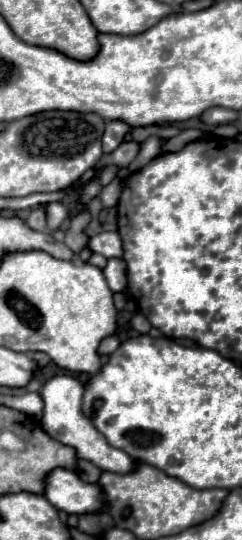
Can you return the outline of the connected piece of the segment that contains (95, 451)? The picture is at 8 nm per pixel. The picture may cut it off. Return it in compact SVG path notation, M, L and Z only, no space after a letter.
M54 376L48 382L42 384L40 396L44 400L44 412L42 412L42 430L56 438L58 442L70 446L76 450L78 458L84 458L92 464L96 464L100 470L112 470L118 474L126 474L134 468L134 460L120 448L114 448L108 444L108 440L94 428L90 418L82 412L82 394L84 386L72 378L72 376Z

